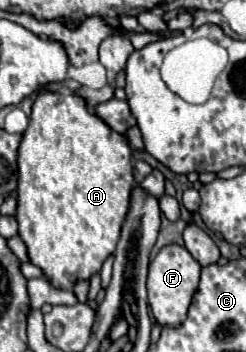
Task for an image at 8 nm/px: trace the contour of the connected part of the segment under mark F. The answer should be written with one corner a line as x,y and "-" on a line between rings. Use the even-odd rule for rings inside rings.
165,246
159,250
155,260
149,264
149,278
147,278
147,292
149,292
149,306
155,316
155,322
165,328
173,326
179,328
189,312
193,296
199,288
201,266
199,262
187,252
183,246

